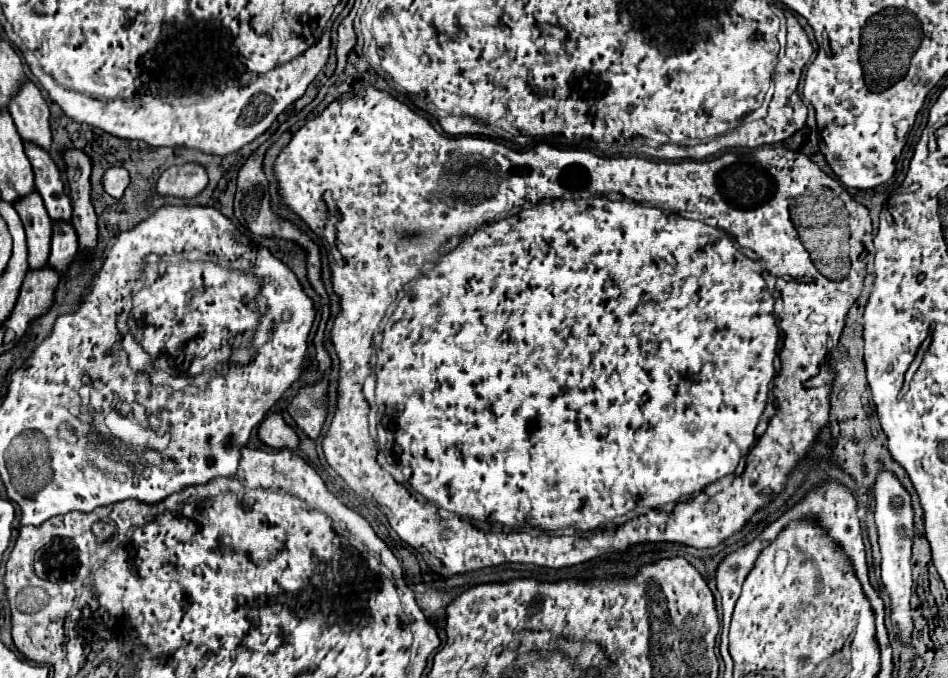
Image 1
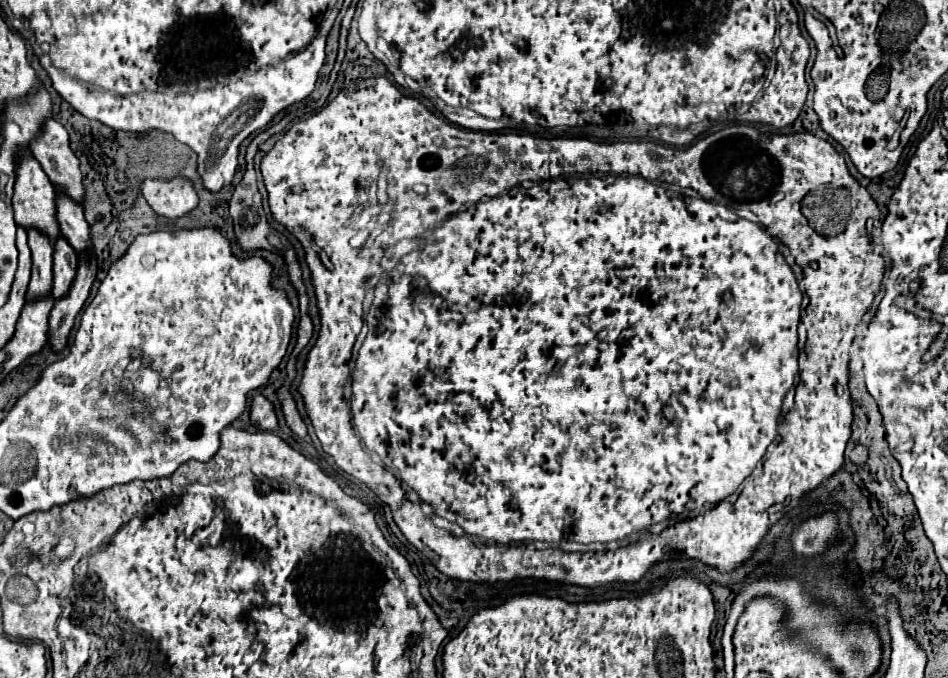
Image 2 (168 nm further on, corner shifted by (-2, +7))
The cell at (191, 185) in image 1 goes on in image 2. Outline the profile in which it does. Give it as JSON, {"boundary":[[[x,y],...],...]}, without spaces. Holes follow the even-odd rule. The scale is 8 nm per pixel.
{"boundary":[[[185,178],[171,180],[145,180],[141,184],[141,194],[149,206],[165,218],[183,218],[197,208],[199,198],[193,184]]]}

